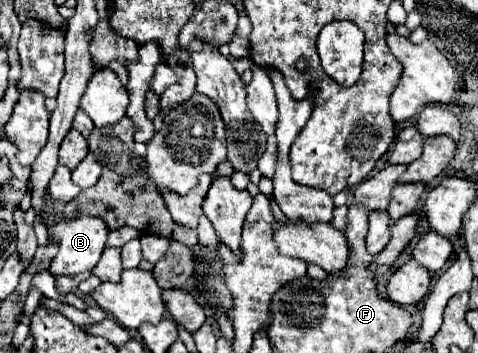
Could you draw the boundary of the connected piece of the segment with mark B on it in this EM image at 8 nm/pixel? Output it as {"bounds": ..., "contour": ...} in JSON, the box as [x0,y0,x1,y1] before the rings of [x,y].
{"bounds":[48,217,108,277],"contour":[[[100,217],[62,219],[60,223],[48,227],[50,241],[60,247],[60,255],[54,257],[54,261],[50,263],[50,273],[52,275],[76,277],[78,273],[90,271],[98,263],[98,259],[100,259],[100,253],[102,253],[104,243],[106,243],[106,235],[108,235],[108,227],[106,227],[106,223]]]}

